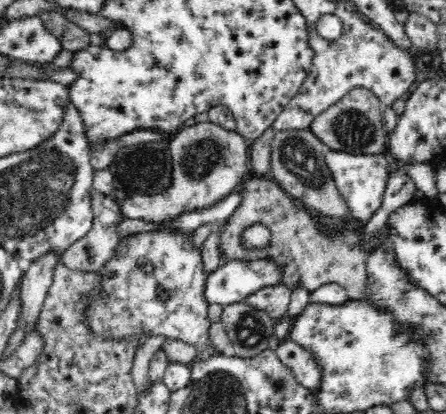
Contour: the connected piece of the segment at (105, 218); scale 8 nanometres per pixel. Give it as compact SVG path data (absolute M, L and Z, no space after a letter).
M96 188L90 189L90 204L93 212L94 225L84 238L75 241L62 255L60 261L72 270L81 272L96 272L106 265L108 259L116 255L118 241L124 233L119 231L123 227L124 218L121 215L119 204L114 200L113 195L104 195Z

